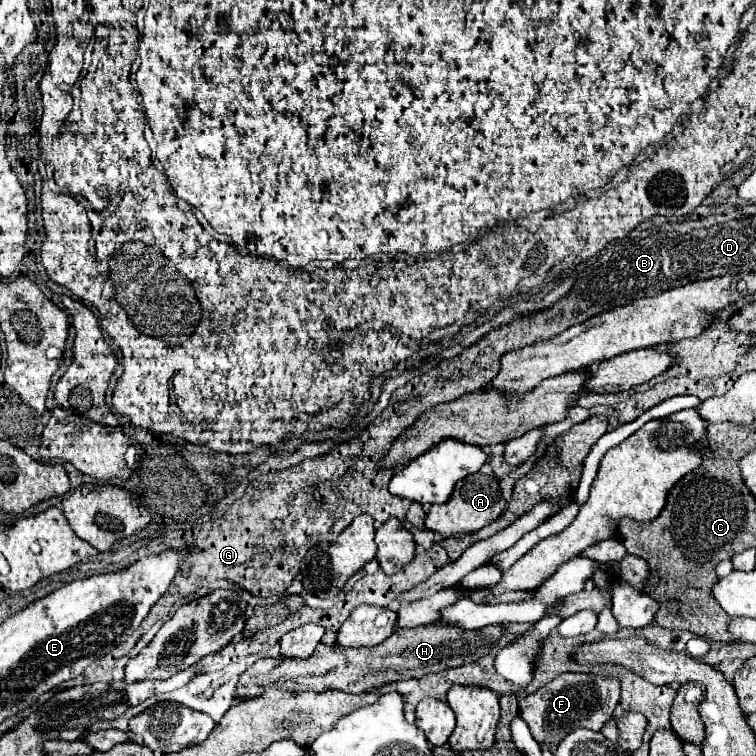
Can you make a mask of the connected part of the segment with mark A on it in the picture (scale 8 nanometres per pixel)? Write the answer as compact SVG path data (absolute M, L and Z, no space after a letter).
M475 472L473 476L465 476L465 480L459 480L455 484L453 496L445 504L433 504L425 516L425 526L433 532L439 532L441 536L453 536L453 534L467 534L477 532L479 528L491 524L495 518L499 518L505 510L507 502L501 496L499 484L495 478L489 478L481 472Z

